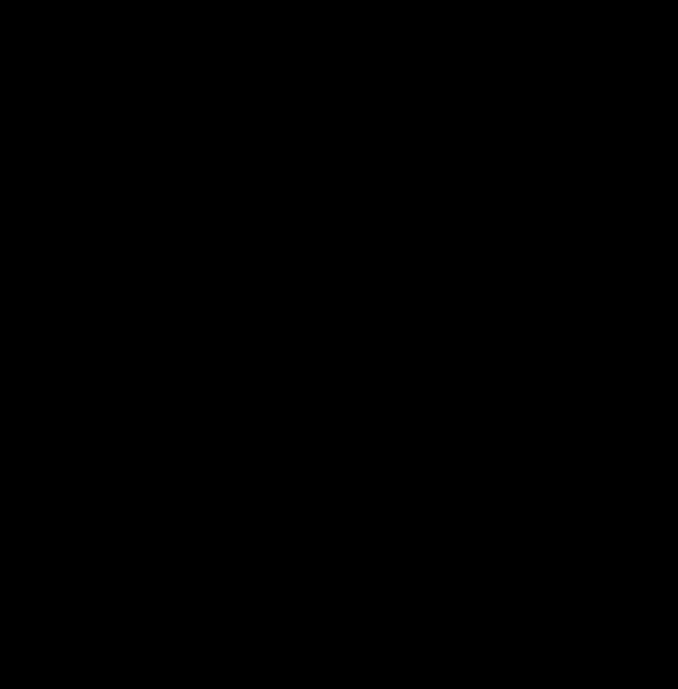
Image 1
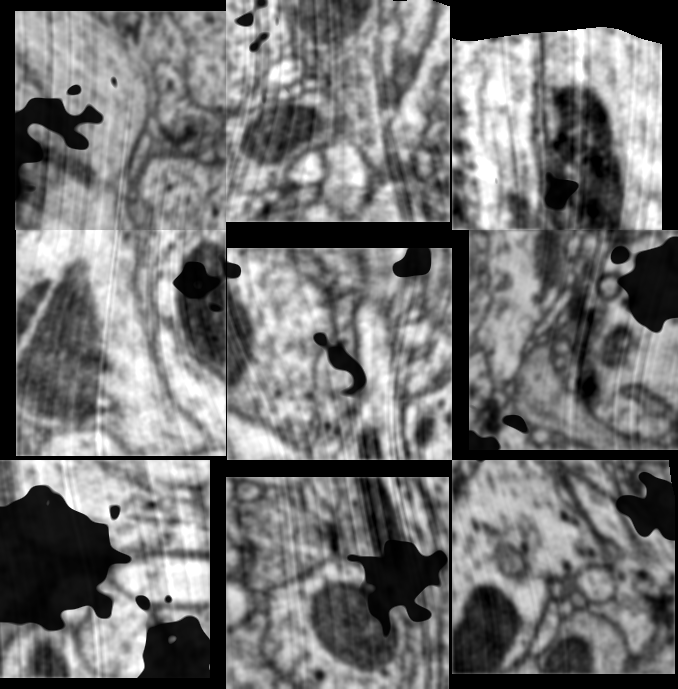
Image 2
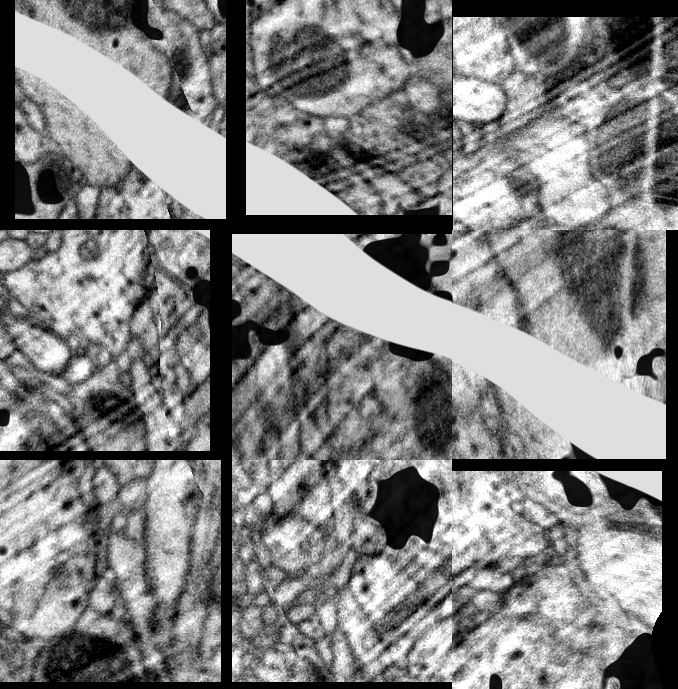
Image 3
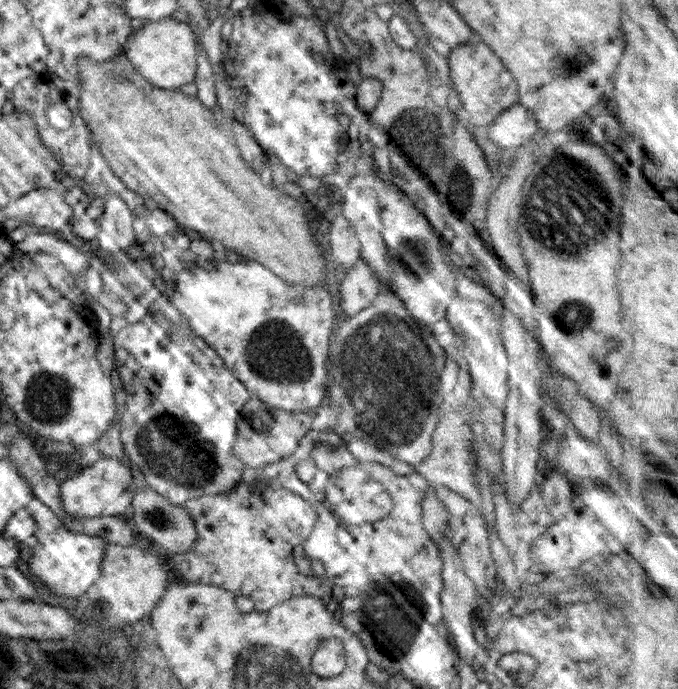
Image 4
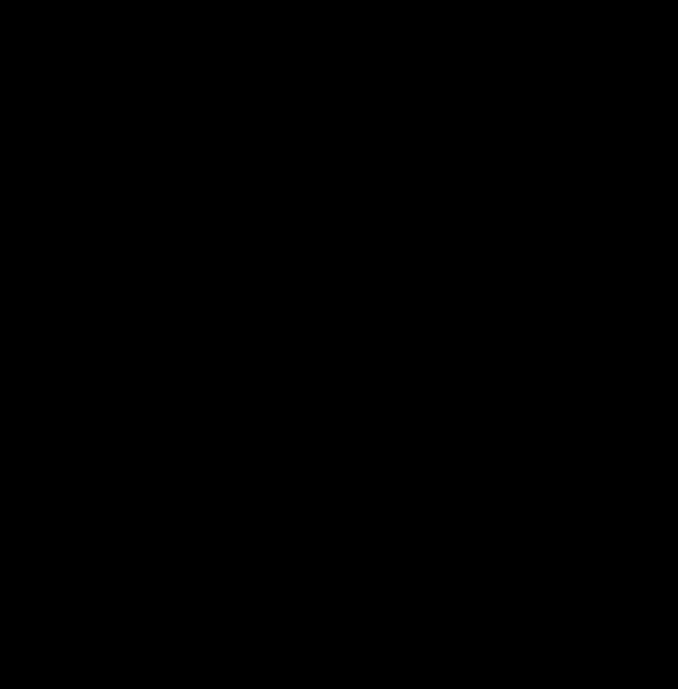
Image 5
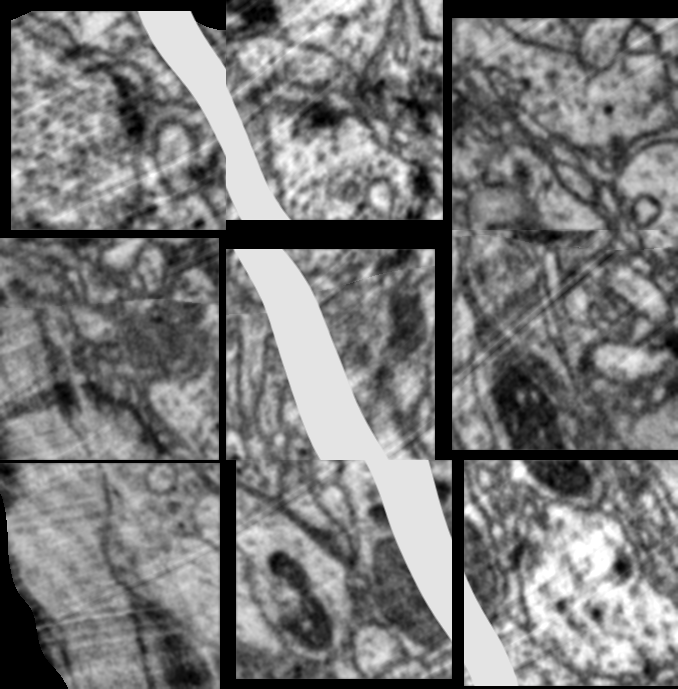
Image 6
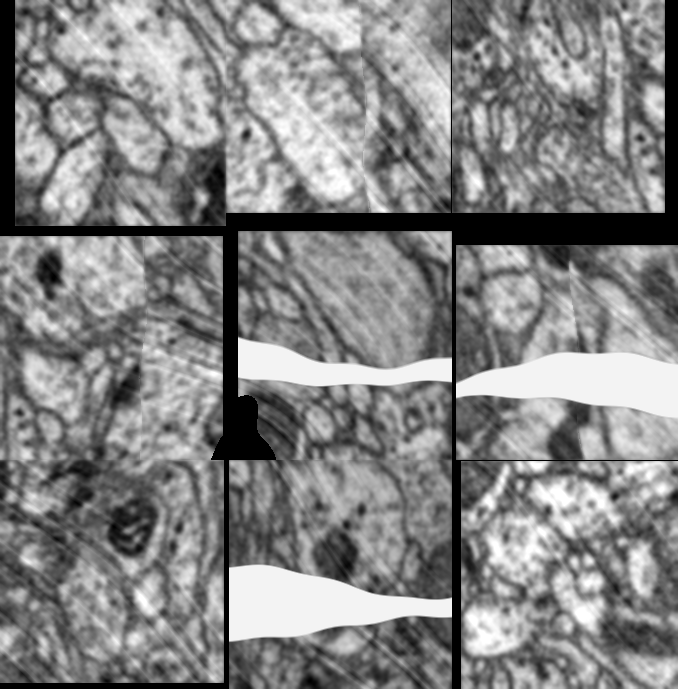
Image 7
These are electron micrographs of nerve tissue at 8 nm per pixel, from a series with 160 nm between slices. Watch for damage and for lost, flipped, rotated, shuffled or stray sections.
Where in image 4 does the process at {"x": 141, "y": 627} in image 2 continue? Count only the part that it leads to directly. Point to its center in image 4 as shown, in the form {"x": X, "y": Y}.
{"x": 486, "y": 87}

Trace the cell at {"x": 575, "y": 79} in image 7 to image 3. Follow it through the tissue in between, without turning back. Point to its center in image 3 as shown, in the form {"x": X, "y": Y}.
{"x": 293, "y": 546}

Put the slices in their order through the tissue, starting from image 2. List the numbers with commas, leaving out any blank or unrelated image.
2, 3, 7, 6, 4

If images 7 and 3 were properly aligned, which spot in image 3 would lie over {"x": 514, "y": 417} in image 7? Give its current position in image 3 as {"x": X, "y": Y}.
{"x": 485, "y": 163}

